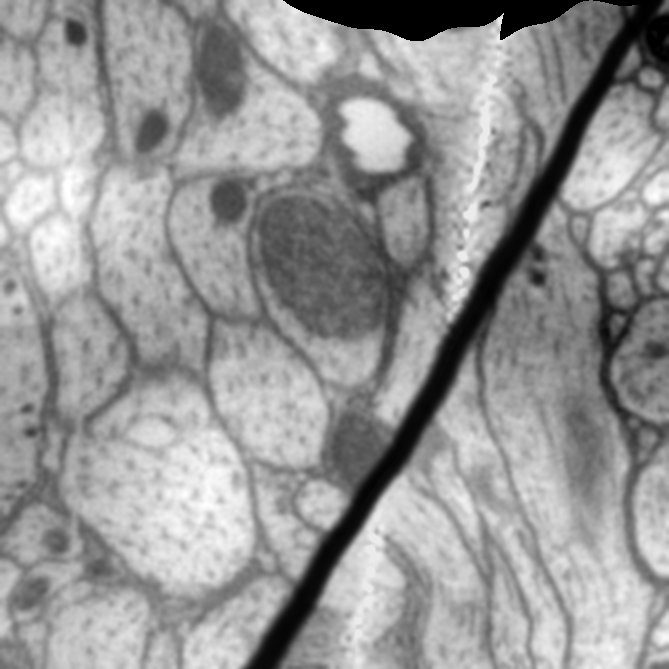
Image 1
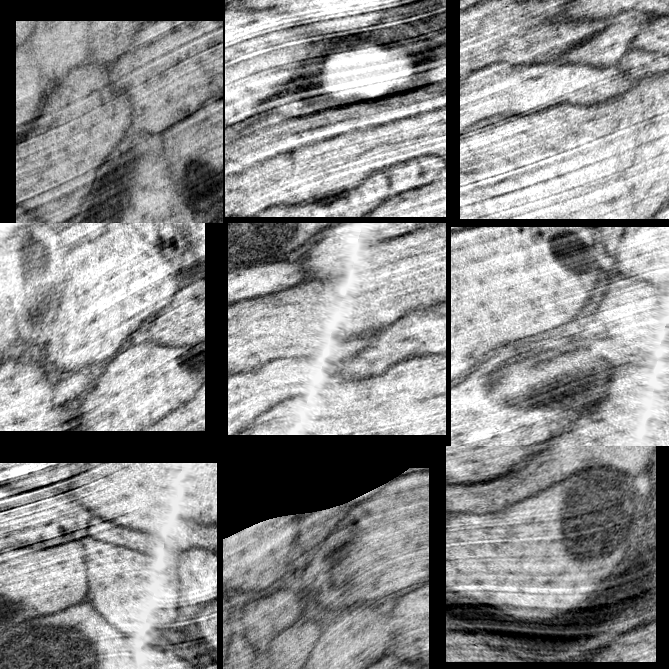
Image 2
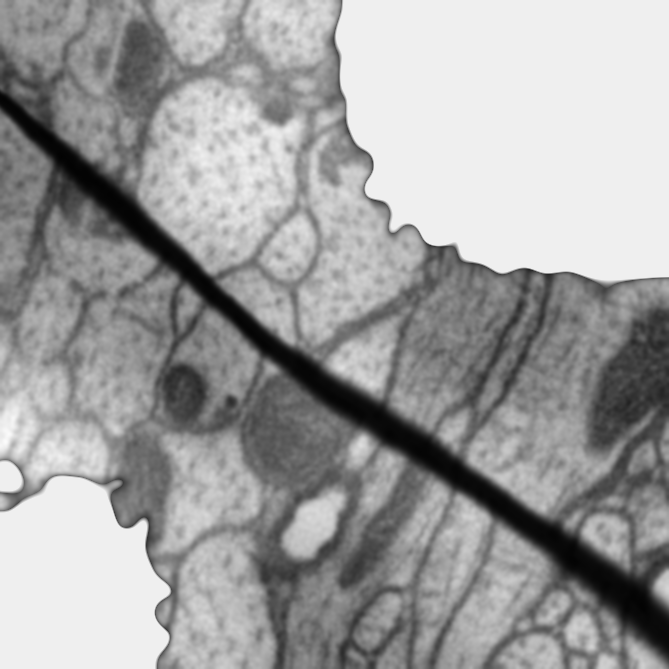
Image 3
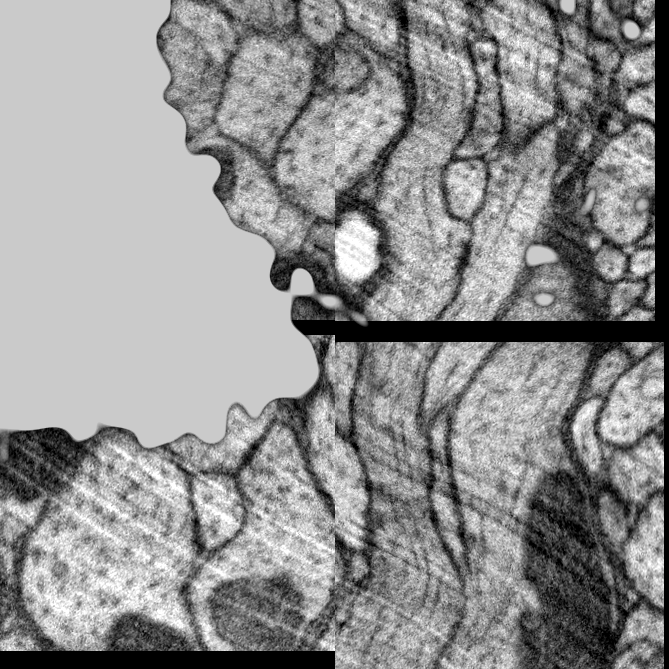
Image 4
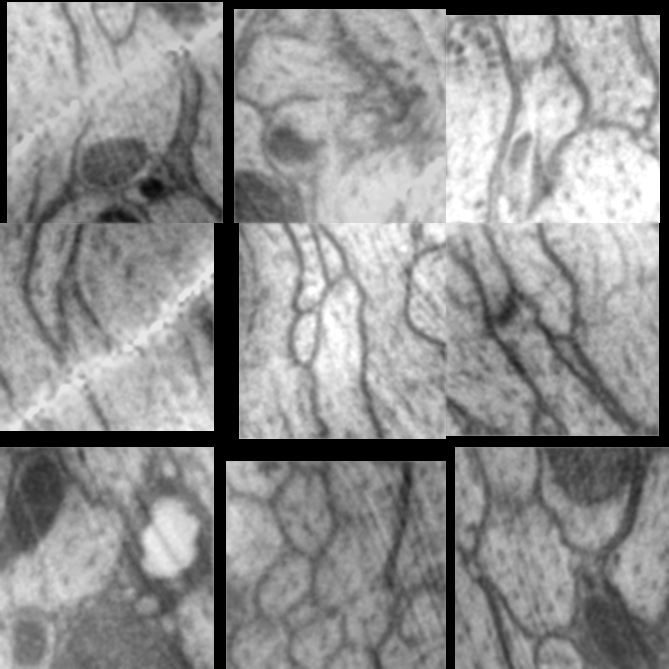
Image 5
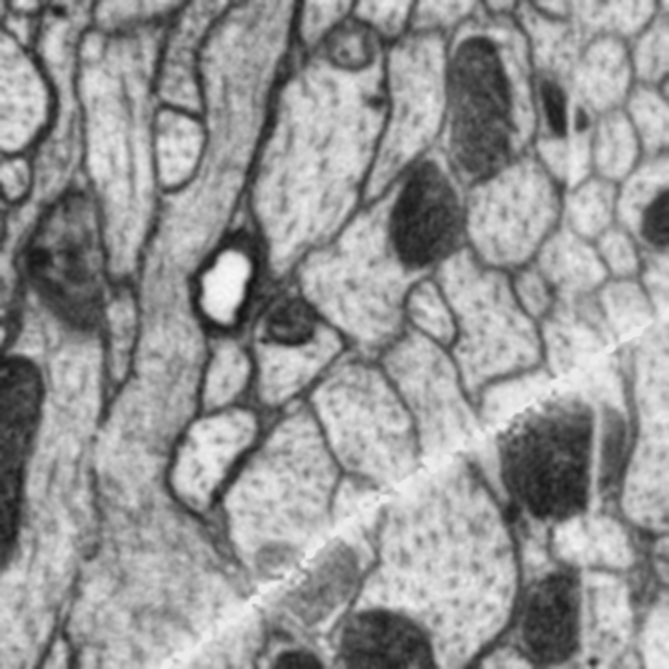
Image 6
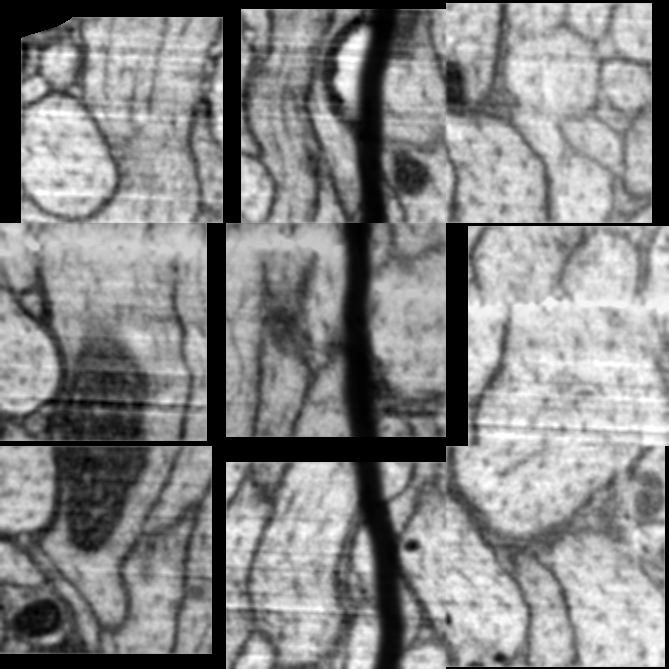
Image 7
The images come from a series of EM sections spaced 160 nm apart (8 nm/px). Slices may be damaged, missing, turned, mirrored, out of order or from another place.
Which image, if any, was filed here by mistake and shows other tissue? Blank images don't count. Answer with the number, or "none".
none

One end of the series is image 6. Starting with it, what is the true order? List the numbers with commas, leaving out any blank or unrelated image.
6, 4, 3, 2, 5, 1, 7

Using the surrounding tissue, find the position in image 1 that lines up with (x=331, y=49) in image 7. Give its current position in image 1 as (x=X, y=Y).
(x=398, y=88)

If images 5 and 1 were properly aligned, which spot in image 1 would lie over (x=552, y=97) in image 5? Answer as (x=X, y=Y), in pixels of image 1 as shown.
(x=100, y=369)

